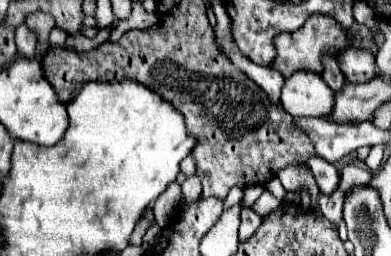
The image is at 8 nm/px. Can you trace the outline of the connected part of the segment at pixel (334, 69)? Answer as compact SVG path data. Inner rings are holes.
M338 54L334 56L324 56L324 72L322 72L322 78L324 82L334 90L334 92L340 92L342 86L346 84L340 68L338 68Z

